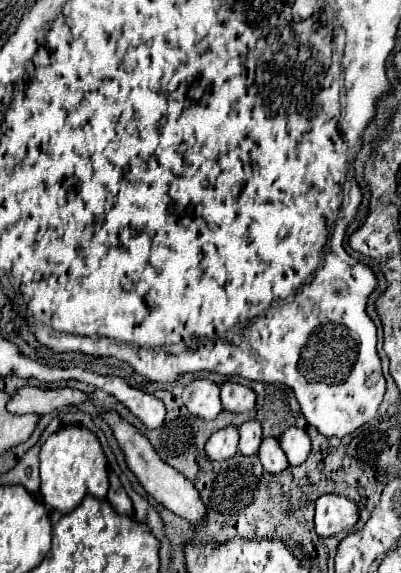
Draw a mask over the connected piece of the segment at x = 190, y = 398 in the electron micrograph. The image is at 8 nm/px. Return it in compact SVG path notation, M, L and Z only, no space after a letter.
M193 380L189 386L183 388L183 404L191 414L205 420L213 420L223 410L219 390L221 388L215 382Z

